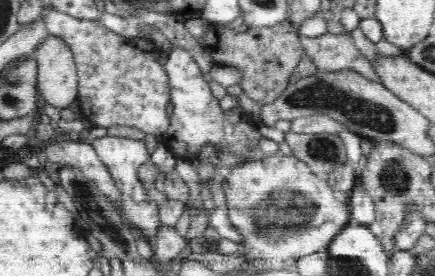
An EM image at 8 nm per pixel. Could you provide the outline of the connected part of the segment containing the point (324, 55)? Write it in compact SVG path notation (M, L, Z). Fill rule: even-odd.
M326 32L315 38L300 35L299 40L304 48L304 56L310 58L318 70L356 70L360 75L381 83L373 63L360 53L350 32Z

